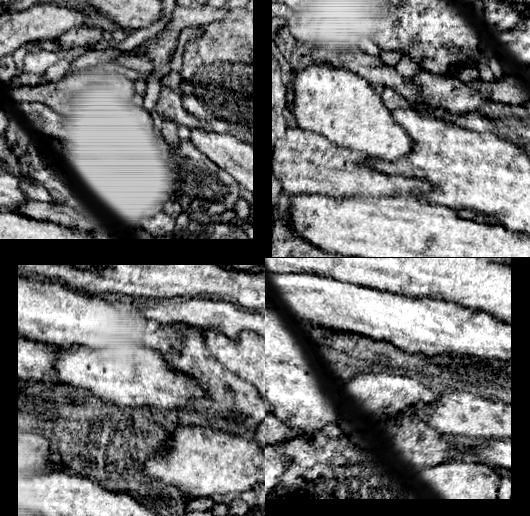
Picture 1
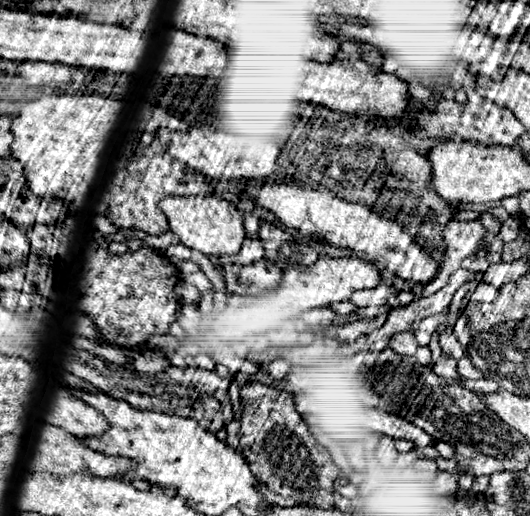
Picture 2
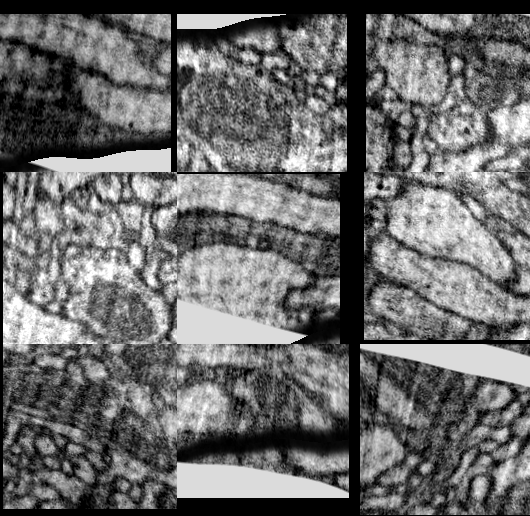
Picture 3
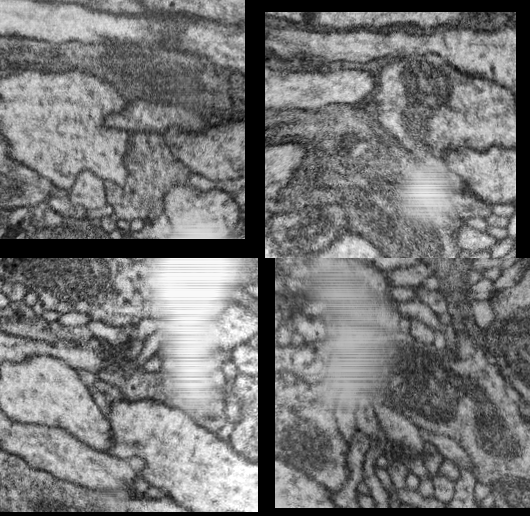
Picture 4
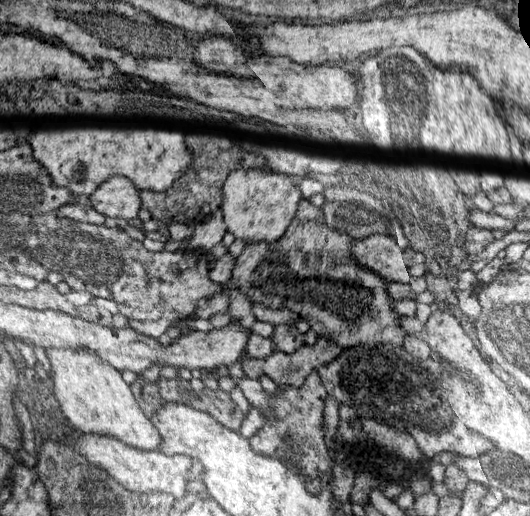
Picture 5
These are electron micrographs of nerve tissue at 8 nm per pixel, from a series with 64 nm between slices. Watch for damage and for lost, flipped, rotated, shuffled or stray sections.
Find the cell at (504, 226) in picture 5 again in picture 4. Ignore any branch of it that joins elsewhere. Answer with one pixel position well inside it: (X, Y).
(471, 240)

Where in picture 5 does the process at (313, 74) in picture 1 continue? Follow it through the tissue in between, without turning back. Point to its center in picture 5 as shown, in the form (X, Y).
(90, 395)

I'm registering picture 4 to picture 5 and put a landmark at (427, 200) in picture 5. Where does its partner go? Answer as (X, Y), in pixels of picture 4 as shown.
(424, 226)

